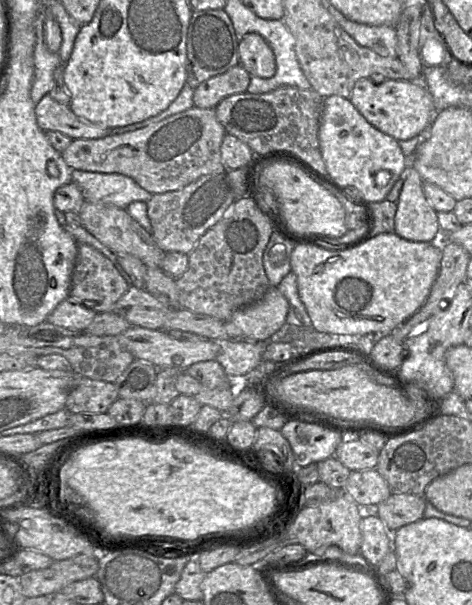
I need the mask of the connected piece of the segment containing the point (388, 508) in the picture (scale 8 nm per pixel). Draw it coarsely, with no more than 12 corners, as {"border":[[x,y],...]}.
{"border":[[393,493],[378,504],[390,531],[424,518],[424,496]]}

